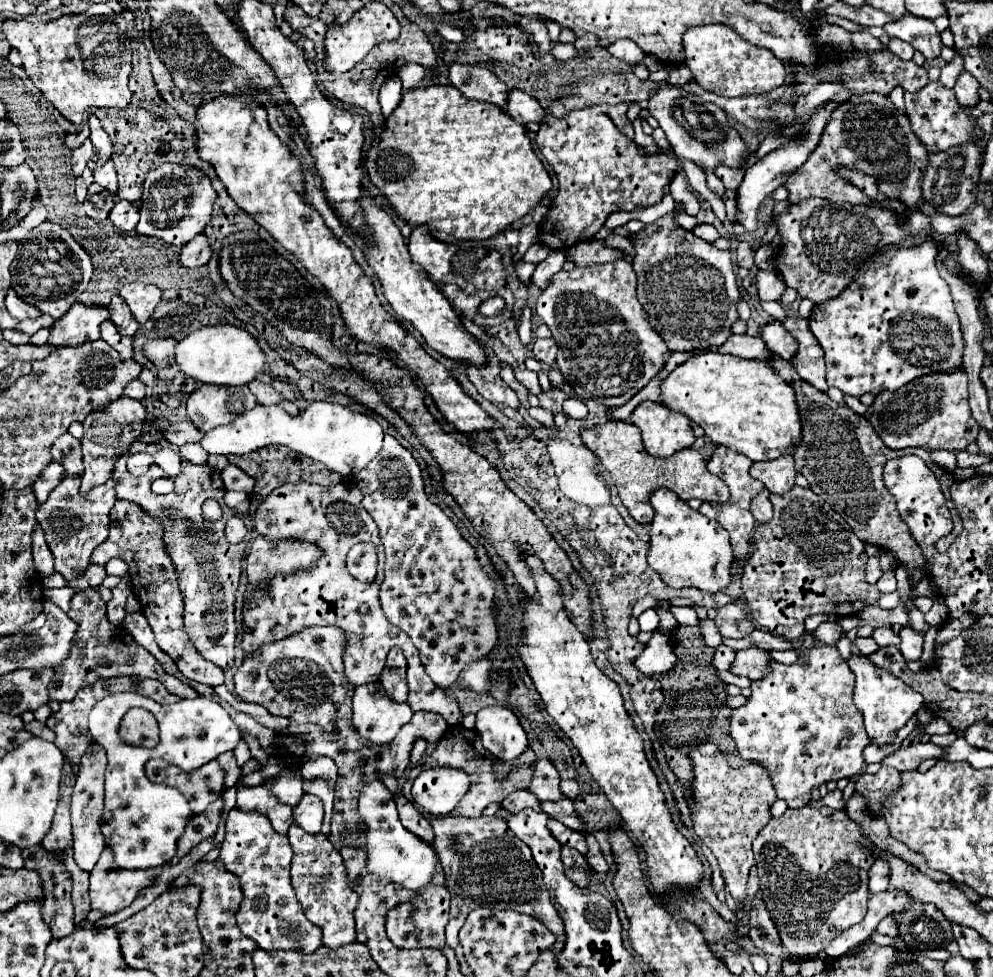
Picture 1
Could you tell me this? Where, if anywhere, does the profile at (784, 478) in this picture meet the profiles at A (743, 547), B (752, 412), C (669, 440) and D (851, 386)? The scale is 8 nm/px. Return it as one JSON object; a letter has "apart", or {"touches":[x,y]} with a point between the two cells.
{"A":{"touches":[754,477]},"B":{"touches":[772,459]},"C":"apart","D":"apart"}

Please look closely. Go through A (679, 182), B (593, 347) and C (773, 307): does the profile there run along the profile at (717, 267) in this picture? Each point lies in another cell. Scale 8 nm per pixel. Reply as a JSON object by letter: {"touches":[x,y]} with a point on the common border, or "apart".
{"A":{"touches":[682,204]},"B":{"touches":[644,311]},"C":"apart"}

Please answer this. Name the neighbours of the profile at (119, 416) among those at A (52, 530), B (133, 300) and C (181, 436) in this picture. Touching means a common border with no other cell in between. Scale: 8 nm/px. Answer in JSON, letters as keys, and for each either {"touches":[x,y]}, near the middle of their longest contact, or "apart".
{"A":{"touches":[83,472]},"B":"apart","C":"apart"}

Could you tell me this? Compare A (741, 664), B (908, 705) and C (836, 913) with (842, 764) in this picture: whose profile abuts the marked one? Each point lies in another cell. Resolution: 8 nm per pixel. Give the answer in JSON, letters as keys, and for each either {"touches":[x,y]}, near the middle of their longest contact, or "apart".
{"A":{"touches":[765,674]},"B":{"touches":[855,704]},"C":{"touches":[797,808]}}

